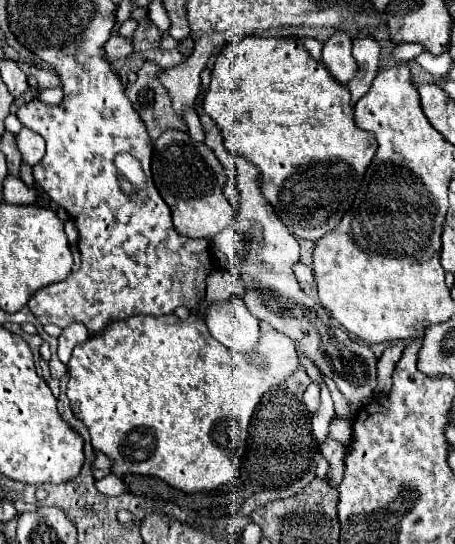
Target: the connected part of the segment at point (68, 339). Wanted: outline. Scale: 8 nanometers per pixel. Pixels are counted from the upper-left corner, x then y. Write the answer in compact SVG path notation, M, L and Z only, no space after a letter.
M71 324L71 328L65 328L59 336L59 348L57 348L57 354L59 354L59 360L67 362L71 358L71 350L85 342L87 340L87 330L81 326L81 324Z

